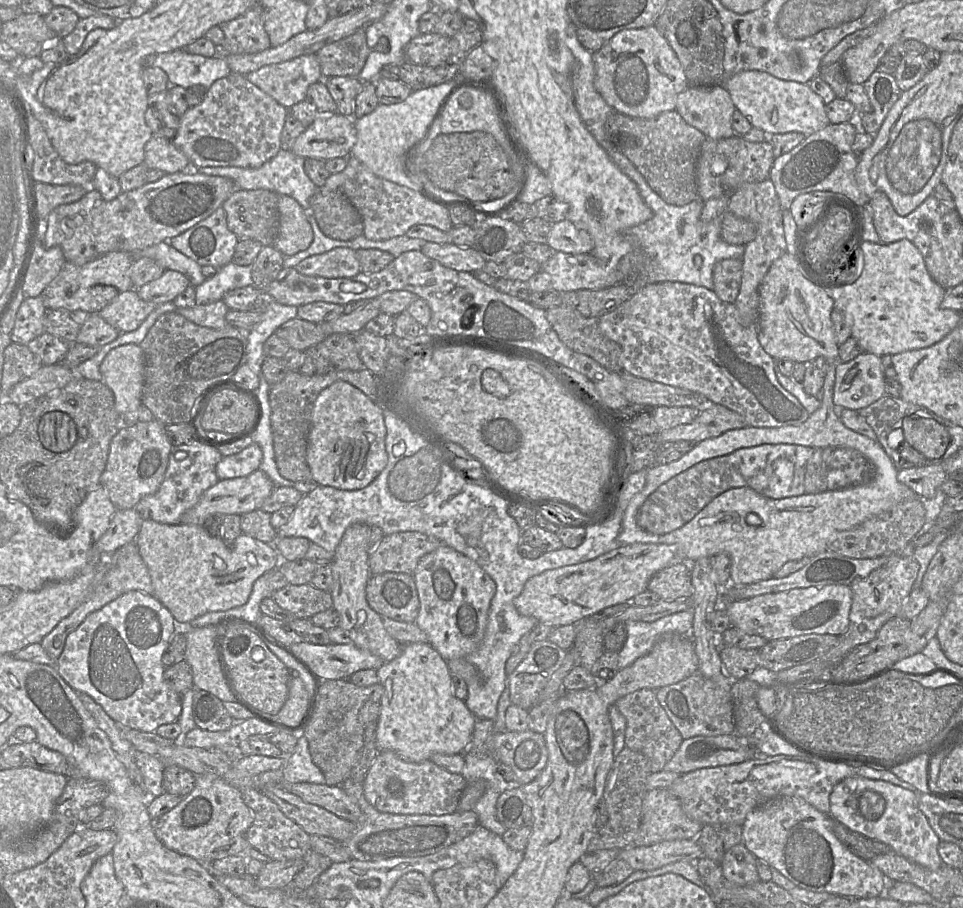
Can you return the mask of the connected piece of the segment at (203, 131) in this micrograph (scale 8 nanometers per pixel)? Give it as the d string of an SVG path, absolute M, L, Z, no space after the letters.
M230 74L216 80L204 100L180 117L172 142L189 159L190 169L257 168L281 149L280 137L287 113L287 108L253 85L246 76Z

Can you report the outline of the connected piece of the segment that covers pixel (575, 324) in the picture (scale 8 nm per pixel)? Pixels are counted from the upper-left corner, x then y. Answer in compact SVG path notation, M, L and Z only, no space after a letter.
M562 304L547 309L546 316L566 346L592 357L608 370L623 371L621 347L602 333L599 317L585 317L576 309Z

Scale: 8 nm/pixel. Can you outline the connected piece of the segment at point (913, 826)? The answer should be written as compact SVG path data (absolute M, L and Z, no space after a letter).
M849 777L832 789L829 815L850 830L889 845L894 853L923 867L938 870L943 866L938 853L940 839L919 809L912 791L883 780Z

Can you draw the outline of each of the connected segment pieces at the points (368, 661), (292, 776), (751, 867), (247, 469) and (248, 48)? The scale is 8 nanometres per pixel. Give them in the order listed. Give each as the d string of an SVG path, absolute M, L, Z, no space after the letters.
M300 642L287 649L319 680L349 679L358 670L377 670L385 663L381 657L351 642L329 645Z
M303 735L298 736L298 742L293 752L284 755L286 755L286 763L281 770L285 782L290 784L299 782L325 784L325 777L313 763L308 741Z
M743 843L730 848L720 863L725 879L739 886L760 881L755 859Z
M253 442L239 453L223 456L215 472L219 480L244 477L259 469L262 458L261 448Z
M259 2L220 27L225 35L223 45L219 48L223 55L254 54L271 47L264 28L264 9Z

